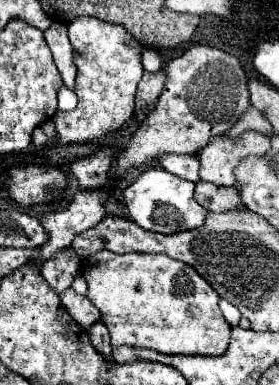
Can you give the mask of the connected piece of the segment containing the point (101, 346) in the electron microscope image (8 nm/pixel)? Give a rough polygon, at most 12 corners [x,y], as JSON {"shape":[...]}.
{"shape":[[103,321],[89,327],[89,337],[103,357],[113,361],[109,331]]}

